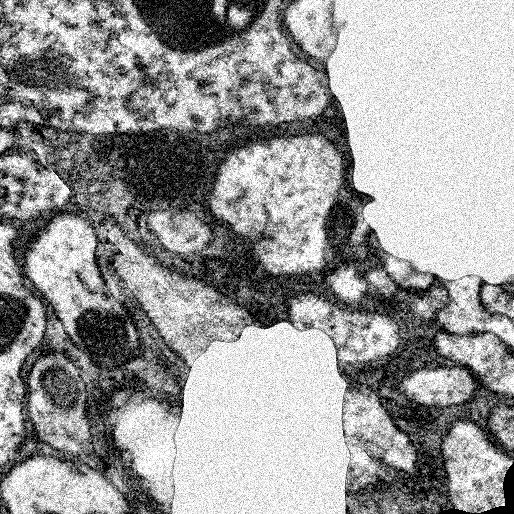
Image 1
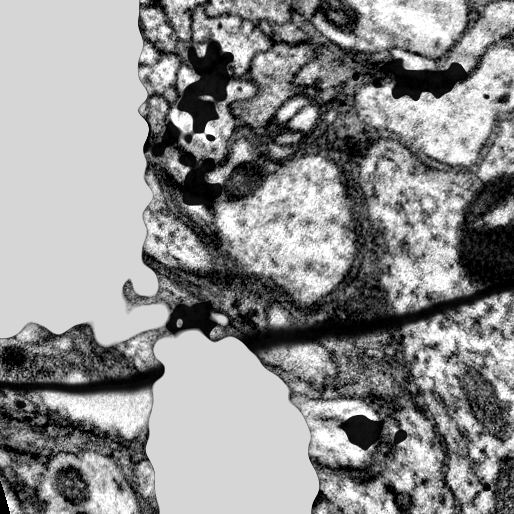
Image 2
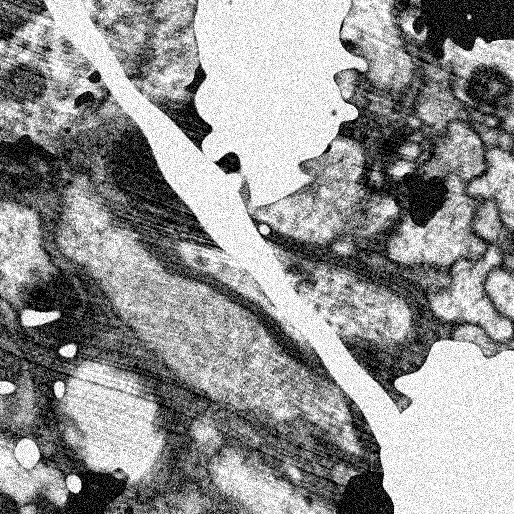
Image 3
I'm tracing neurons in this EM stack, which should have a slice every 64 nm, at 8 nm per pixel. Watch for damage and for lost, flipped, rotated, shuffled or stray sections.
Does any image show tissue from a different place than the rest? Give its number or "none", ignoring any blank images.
none

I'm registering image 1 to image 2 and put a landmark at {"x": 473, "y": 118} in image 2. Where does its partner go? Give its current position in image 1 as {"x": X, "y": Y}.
{"x": 327, "y": 0}

